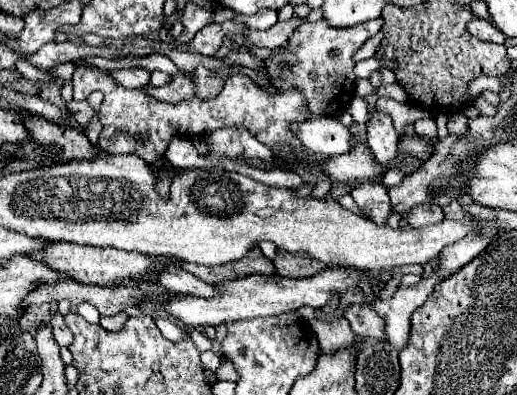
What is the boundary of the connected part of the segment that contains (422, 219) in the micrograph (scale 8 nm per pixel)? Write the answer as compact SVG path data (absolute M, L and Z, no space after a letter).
M418 205L412 207L408 213L408 223L412 227L424 227L424 225L432 225L432 223L440 223L444 219L442 209L434 207L434 205Z

